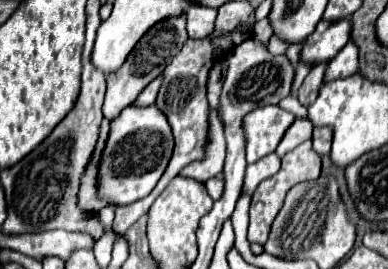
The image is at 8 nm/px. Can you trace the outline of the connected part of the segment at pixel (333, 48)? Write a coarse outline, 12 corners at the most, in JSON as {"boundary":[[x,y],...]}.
{"boundary":[[350,18],[320,20],[304,40],[300,62],[332,60],[350,40]]}

